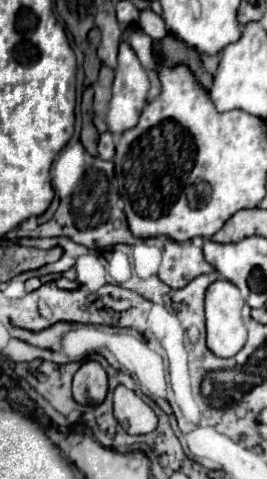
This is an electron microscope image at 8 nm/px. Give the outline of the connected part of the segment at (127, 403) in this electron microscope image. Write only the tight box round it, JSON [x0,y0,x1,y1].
[113,385,158,435]

